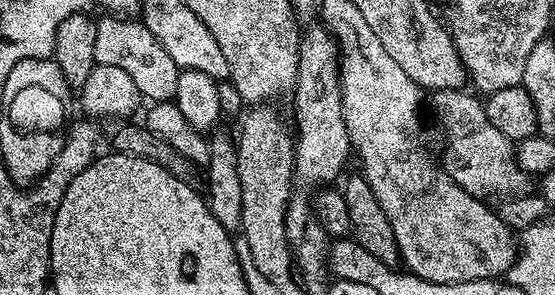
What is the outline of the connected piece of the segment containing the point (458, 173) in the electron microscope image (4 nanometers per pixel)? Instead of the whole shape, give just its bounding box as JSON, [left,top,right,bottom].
[433,88,532,200]

